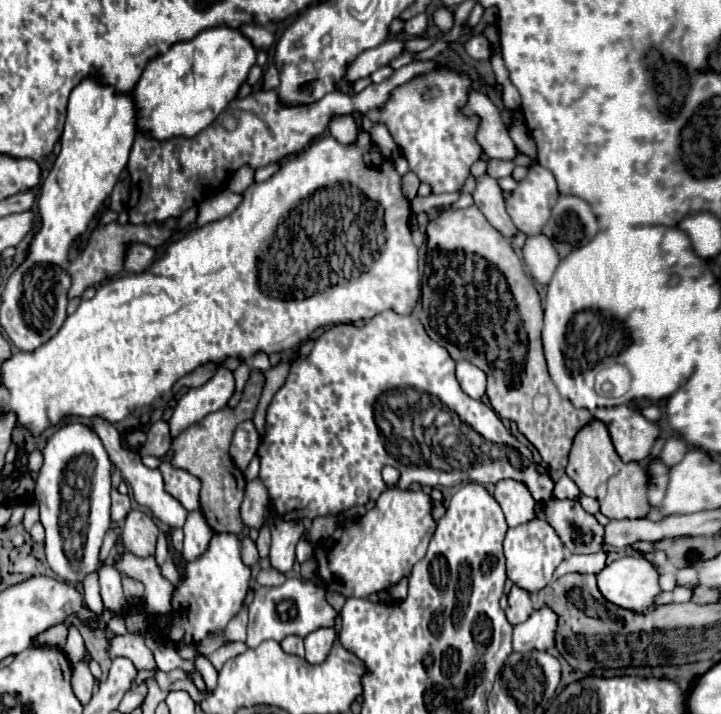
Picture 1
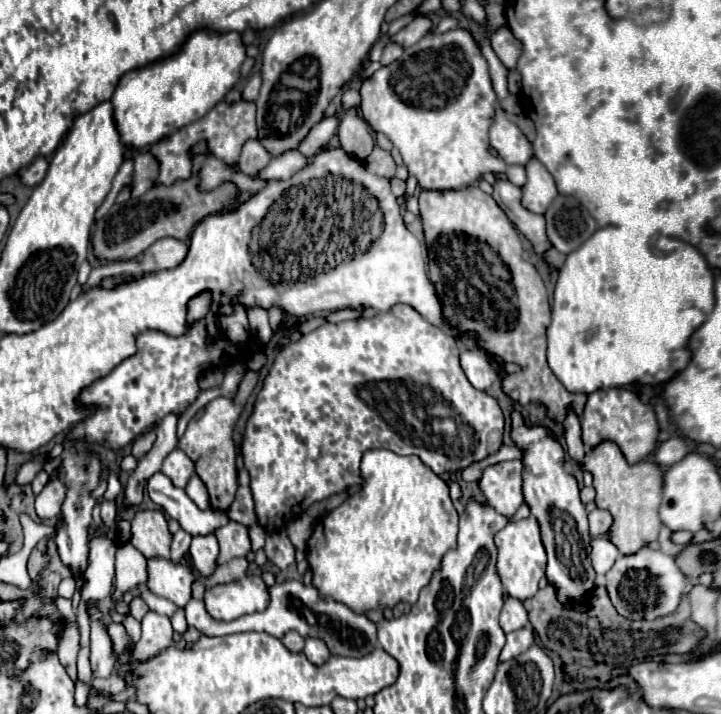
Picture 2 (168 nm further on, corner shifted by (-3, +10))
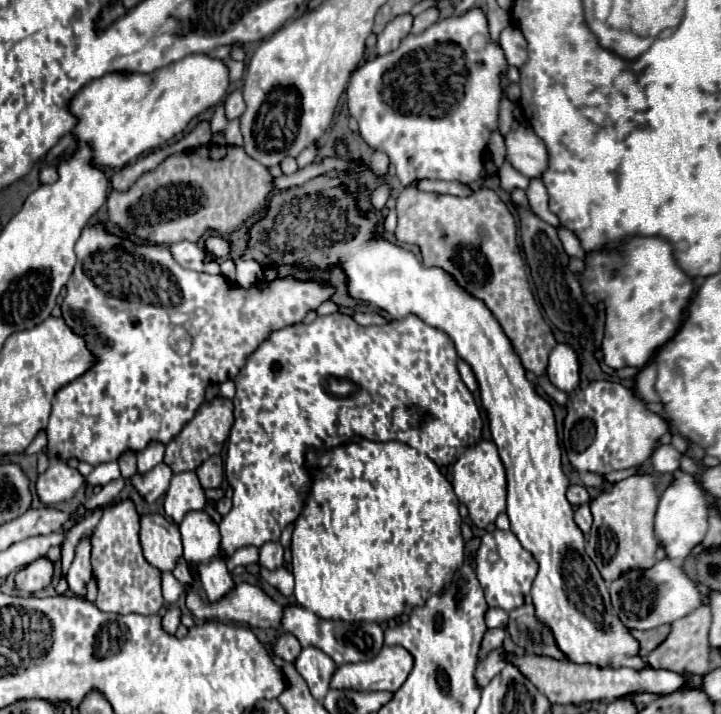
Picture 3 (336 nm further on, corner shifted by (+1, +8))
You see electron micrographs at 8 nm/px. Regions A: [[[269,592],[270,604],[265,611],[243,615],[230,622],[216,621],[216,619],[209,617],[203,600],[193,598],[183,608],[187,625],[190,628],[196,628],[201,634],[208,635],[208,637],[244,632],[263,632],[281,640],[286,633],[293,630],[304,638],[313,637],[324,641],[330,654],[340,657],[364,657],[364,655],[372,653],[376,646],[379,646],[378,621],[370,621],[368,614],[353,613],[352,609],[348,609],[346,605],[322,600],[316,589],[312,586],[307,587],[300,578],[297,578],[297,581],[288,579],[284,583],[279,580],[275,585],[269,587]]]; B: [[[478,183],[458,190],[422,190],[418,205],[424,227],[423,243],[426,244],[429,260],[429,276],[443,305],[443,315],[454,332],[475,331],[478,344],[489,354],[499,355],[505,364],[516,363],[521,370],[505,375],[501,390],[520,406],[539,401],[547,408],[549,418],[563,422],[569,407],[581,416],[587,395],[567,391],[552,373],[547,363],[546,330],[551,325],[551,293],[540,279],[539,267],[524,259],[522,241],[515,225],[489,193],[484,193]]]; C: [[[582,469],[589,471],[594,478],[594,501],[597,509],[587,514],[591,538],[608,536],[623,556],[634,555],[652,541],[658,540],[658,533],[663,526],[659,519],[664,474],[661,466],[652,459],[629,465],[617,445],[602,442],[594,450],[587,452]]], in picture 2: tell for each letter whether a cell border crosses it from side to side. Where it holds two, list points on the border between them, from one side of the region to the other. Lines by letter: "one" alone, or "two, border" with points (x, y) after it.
A: one
B: one
C: two, border (597, 508), (604, 508), (611, 517), (607, 535)

